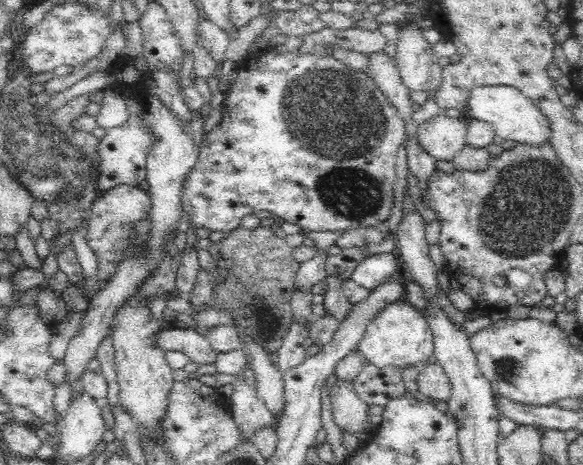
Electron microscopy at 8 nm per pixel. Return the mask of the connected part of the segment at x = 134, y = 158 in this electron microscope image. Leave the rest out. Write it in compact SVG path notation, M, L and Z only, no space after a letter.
M117 80L111 82L111 88L117 89L119 93L125 97L125 104L127 111L129 111L129 118L122 126L111 128L106 131L105 136L99 139L99 169L100 174L97 174L97 186L101 191L109 190L117 185L129 185L139 187L143 180L146 180L146 164L147 155L154 147L154 144L159 141L153 127L145 125L143 115L141 115L140 108L146 101L146 96L149 95L146 83L137 82L137 84L123 84Z

